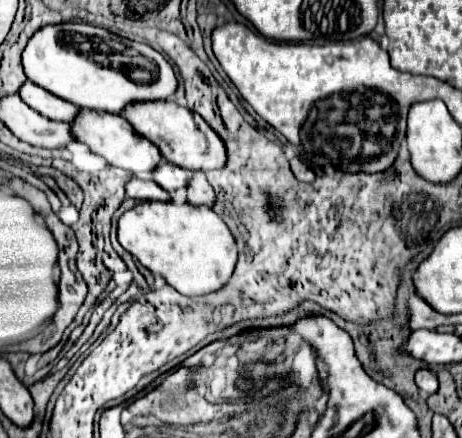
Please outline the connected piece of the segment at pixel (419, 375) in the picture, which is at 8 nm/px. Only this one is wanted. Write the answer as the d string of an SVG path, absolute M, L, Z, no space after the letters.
M422 368L416 372L416 386L422 394L434 394L438 390L438 380L430 374L430 370Z

